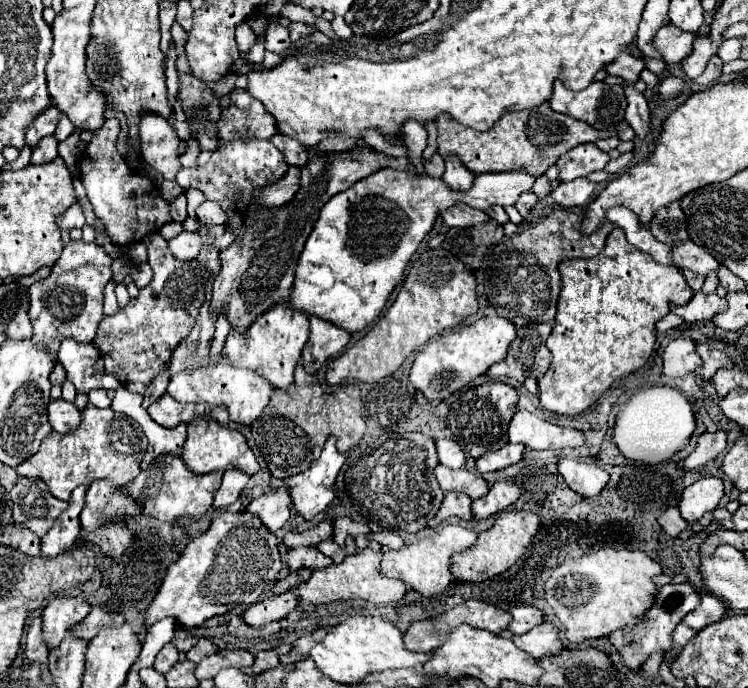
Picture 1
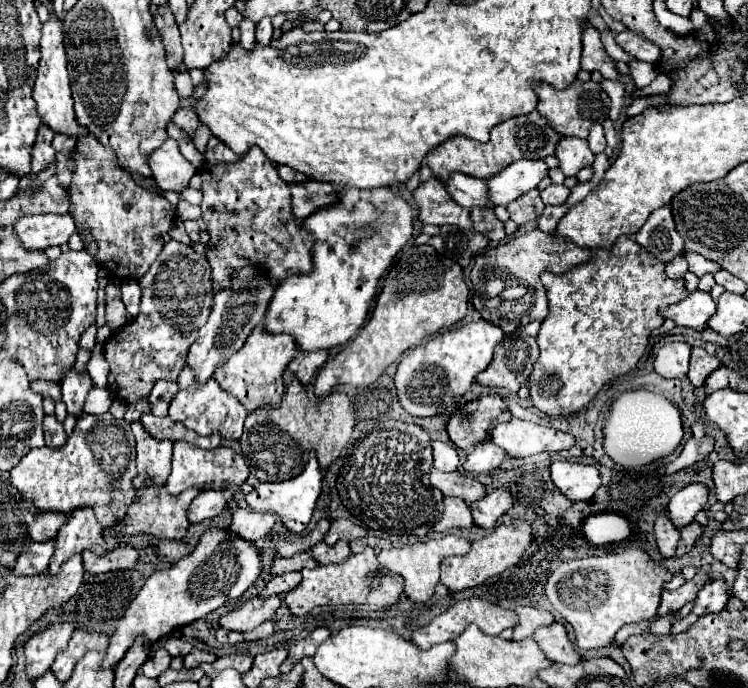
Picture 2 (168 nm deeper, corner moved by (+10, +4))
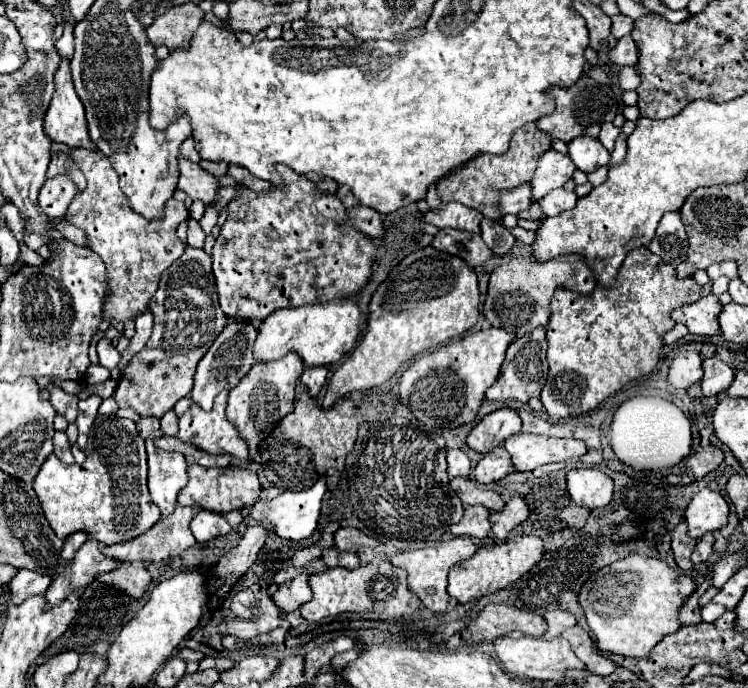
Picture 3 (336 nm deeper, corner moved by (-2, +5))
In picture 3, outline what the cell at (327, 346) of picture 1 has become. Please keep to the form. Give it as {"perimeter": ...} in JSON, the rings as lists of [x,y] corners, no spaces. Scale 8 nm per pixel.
{"perimeter":[[[324,365],[324,367],[306,367],[306,369],[304,369],[300,381],[308,387],[308,393],[310,393],[312,397],[316,397],[318,391],[322,389],[322,385],[324,385],[324,381],[326,381],[326,373],[328,373],[328,367],[326,367],[326,365]]]}

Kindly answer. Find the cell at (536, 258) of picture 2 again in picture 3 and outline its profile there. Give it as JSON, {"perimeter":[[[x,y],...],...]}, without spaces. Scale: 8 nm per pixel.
{"perimeter":[[[572,253],[560,255],[546,263],[536,263],[536,259],[532,257],[512,257],[490,273],[484,315],[492,327],[500,327],[516,337],[522,337],[534,327],[546,325],[550,321],[550,299],[558,285],[564,285],[578,293],[590,293],[596,287],[596,277],[586,259]]]}

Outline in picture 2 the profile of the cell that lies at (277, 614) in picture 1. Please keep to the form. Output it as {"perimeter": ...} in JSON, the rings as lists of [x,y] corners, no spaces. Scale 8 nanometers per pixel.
{"perimeter":[[[252,596],[244,602],[244,606],[240,610],[228,612],[224,614],[218,624],[226,630],[234,630],[234,632],[250,632],[254,628],[258,628],[262,622],[270,620],[270,616],[278,610],[280,606],[280,598],[278,596],[270,596],[270,598],[258,598]]]}

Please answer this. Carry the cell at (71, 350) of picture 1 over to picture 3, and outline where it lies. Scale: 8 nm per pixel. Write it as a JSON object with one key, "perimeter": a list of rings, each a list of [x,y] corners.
{"perimeter":[[[94,393],[88,395],[84,401],[78,403],[78,419],[76,419],[76,425],[78,425],[78,431],[80,431],[80,435],[78,435],[78,445],[80,445],[80,449],[84,449],[84,445],[86,445],[88,431],[90,431],[94,419],[96,419],[96,415],[98,415],[100,403],[102,403],[102,397],[98,397],[98,395],[94,395]]]}

